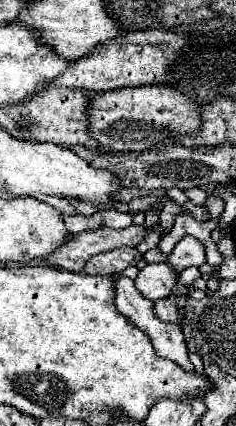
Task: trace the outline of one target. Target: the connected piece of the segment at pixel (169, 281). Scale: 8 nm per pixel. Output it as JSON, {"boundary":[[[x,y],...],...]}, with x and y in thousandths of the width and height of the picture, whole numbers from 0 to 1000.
{"boundary":[[[644,617],[585,641],[568,664],[593,692],[610,692],[636,707],[661,707],[729,692],[729,678],[746,669],[746,641],[712,617]]]}

